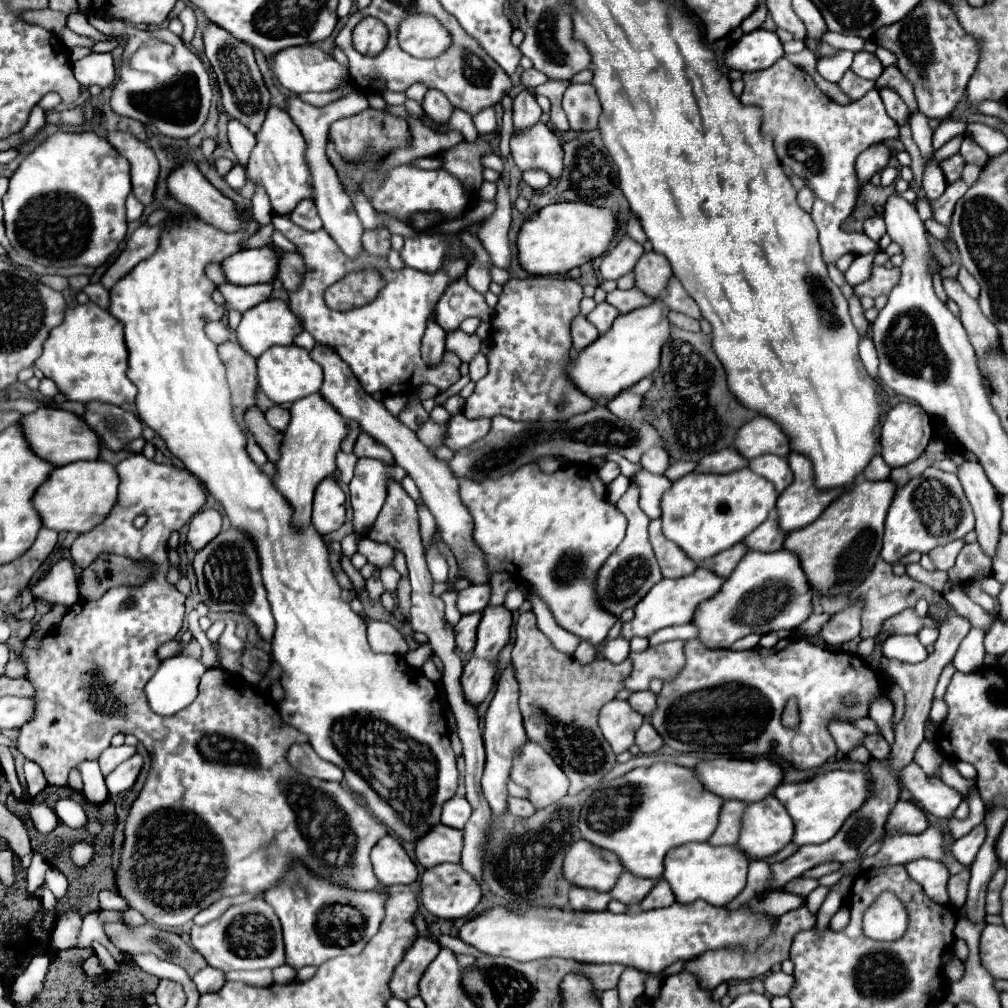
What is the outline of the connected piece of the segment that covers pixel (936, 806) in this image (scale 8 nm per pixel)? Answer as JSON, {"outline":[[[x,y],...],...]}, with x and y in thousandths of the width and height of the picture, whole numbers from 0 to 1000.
{"outline":[[[901,758],[893,766],[893,776],[905,786],[907,794],[931,812],[942,812],[950,798],[954,796],[954,788],[935,774],[921,774],[917,764],[911,758]]]}

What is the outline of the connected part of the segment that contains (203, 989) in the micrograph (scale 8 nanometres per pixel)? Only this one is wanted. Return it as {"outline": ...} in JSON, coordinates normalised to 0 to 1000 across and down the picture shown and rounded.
{"outline":[[[206,958],[192,968],[192,976],[198,986],[204,986],[204,984],[214,984],[216,980],[220,980],[224,976],[224,970],[218,962]]]}

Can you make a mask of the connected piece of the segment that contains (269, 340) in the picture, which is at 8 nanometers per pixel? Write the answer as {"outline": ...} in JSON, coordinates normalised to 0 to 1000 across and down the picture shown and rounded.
{"outline":[[[262,298],[240,312],[234,339],[242,349],[256,355],[268,343],[286,343],[300,329],[296,315],[280,298]]]}

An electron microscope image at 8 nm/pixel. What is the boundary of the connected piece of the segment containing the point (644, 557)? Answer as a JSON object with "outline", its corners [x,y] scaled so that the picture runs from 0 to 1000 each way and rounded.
{"outline":[[[625,480],[625,484],[621,486],[621,490],[611,498],[613,506],[623,516],[623,526],[621,526],[621,534],[617,536],[617,540],[599,558],[599,562],[595,563],[595,569],[593,569],[593,591],[595,591],[595,597],[597,597],[597,601],[601,605],[609,607],[611,611],[619,603],[627,603],[629,599],[633,599],[633,595],[637,595],[637,591],[641,591],[641,587],[651,577],[657,575],[653,556],[651,556],[649,546],[647,546],[645,538],[643,538],[643,520],[645,520],[645,514],[633,502],[633,494],[635,494],[633,486],[635,484],[631,480]]]}

